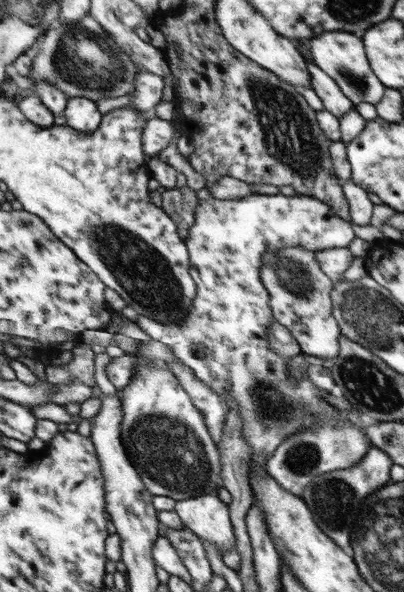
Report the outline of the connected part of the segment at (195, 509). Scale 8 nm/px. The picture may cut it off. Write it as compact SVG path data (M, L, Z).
M218 495L176 501L174 510L186 529L215 544L222 557L223 551L236 549L229 505Z

